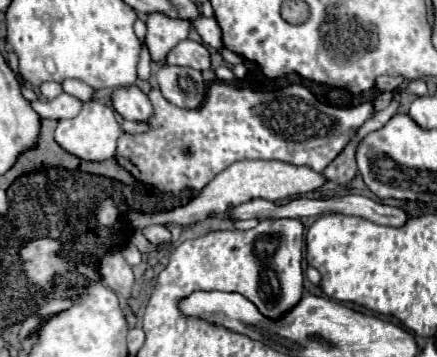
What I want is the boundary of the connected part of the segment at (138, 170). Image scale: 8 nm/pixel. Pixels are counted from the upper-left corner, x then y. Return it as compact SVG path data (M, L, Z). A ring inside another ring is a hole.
M151 78L151 92L149 98L155 108L155 116L149 120L149 130L141 134L123 134L117 144L117 162L131 172L139 182L147 182L157 186L163 192L179 194L181 190L203 190L217 174L221 174L227 166L239 160L283 160L289 164L305 164L317 172L323 172L327 164L345 148L349 138L355 134L365 120L369 120L373 112L373 104L365 102L355 108L335 108L329 104L319 102L303 84L291 84L281 88L279 92L255 92L249 88L213 82L209 84L205 102L201 108L183 110L173 106L169 100L163 98L159 86Z

